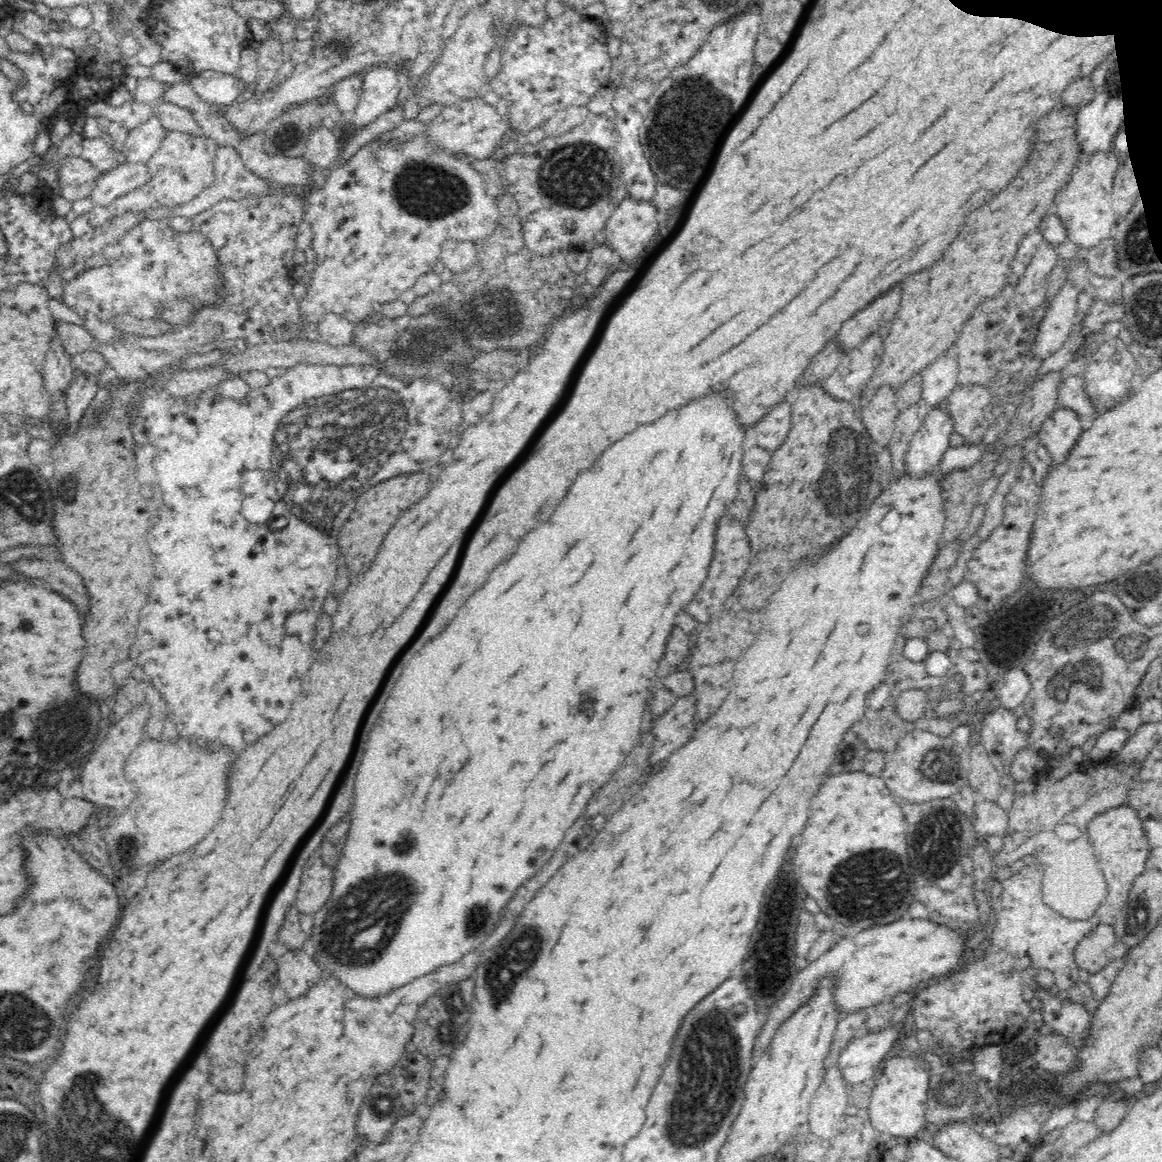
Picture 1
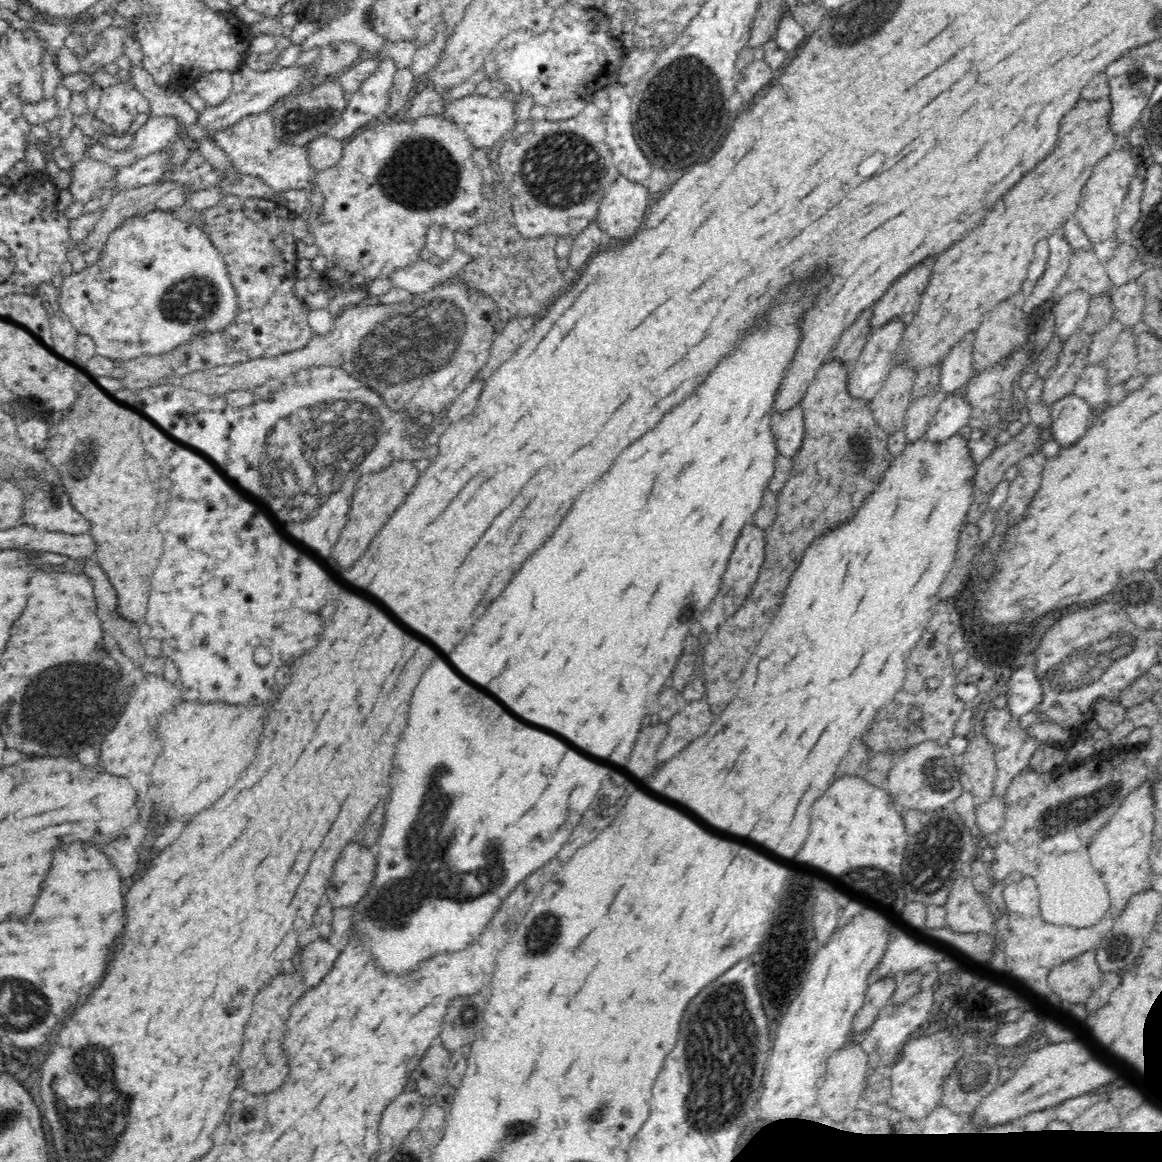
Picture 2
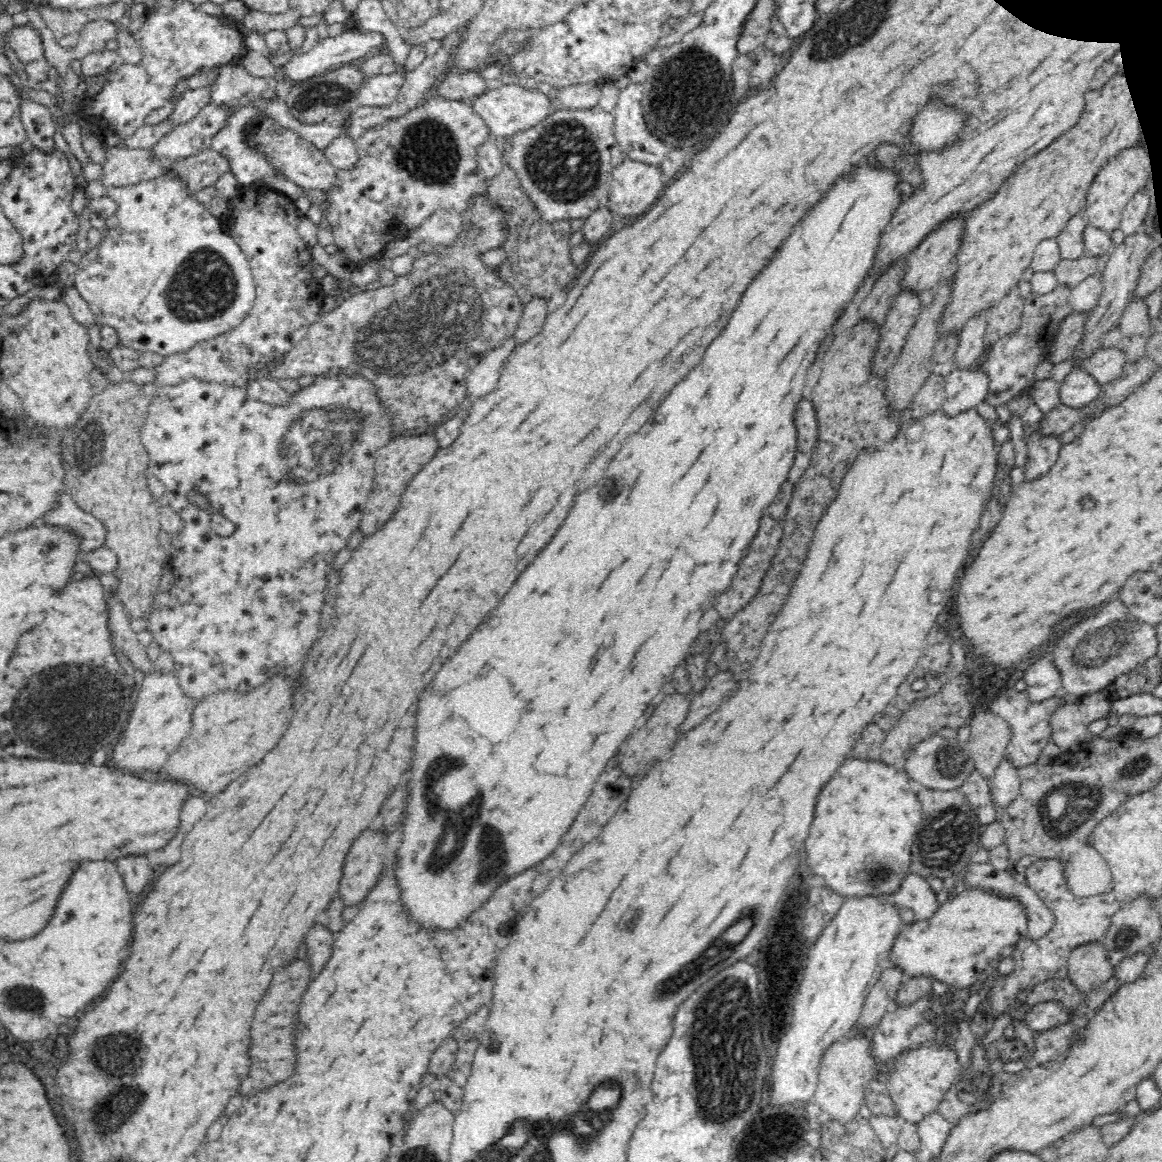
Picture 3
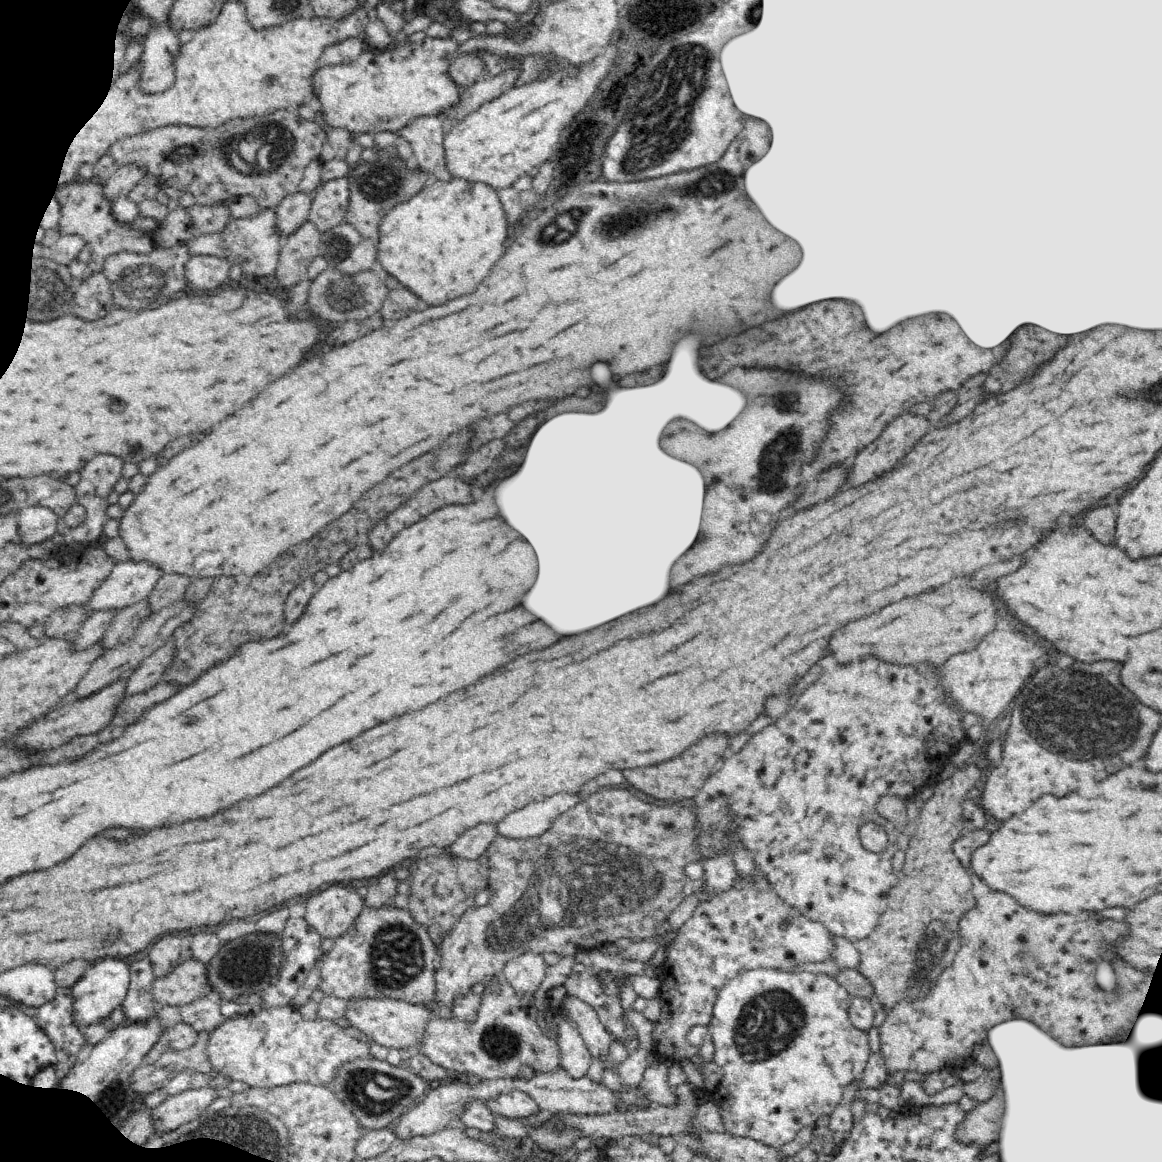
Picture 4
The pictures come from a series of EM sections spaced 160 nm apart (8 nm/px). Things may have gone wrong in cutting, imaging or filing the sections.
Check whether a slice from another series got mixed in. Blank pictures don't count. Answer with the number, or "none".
none

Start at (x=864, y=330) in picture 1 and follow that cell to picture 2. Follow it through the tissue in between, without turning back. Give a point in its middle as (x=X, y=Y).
(x=905, y=297)

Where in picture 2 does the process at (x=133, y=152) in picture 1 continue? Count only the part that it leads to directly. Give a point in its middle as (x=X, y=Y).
(x=157, y=136)

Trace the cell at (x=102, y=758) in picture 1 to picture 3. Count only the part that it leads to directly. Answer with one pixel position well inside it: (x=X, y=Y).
(x=161, y=719)

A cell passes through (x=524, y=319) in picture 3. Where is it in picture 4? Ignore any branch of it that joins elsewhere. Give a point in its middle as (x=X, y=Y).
(x=470, y=844)

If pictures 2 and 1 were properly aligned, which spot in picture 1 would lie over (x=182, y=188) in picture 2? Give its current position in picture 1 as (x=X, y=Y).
(x=191, y=182)

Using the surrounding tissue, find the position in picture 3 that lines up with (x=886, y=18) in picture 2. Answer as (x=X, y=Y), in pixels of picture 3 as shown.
(x=887, y=16)

